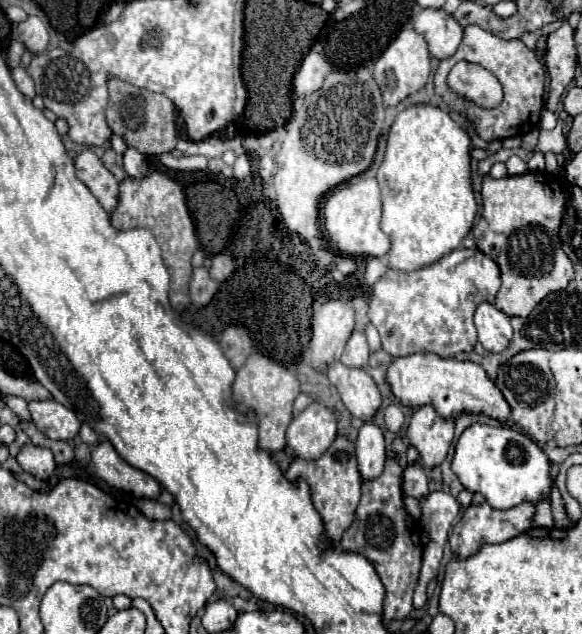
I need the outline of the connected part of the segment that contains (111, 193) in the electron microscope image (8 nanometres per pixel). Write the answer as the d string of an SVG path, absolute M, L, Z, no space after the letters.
M83 150L75 158L77 178L91 190L107 214L111 214L119 202L119 184L115 176L103 166L101 158L93 150Z

